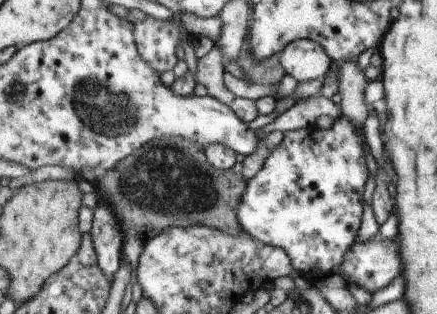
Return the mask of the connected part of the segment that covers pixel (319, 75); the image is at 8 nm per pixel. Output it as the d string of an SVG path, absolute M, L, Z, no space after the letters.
M299 39L284 49L281 62L288 75L297 83L304 83L324 79L334 61L320 43L311 39Z

